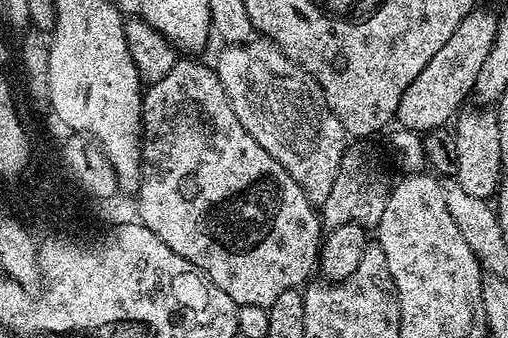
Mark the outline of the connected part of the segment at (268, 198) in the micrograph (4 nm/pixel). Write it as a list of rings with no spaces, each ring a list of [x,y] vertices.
[[[178,59],[174,63],[174,68],[164,78],[158,79],[158,83],[143,90],[140,123],[142,126],[140,190],[134,195],[134,201],[137,211],[140,212],[138,220],[141,225],[150,227],[150,231],[154,231],[154,235],[158,235],[158,239],[162,239],[166,247],[170,247],[170,251],[178,251],[182,259],[197,265],[205,277],[209,277],[218,288],[226,291],[226,295],[230,295],[230,299],[234,299],[237,307],[253,305],[267,309],[274,303],[274,299],[278,299],[278,295],[282,295],[282,291],[300,289],[309,280],[307,277],[314,273],[320,256],[321,218],[312,202],[308,200],[308,196],[302,191],[302,187],[294,183],[294,175],[290,175],[290,171],[286,171],[286,167],[282,167],[282,163],[278,163],[278,159],[274,159],[274,155],[270,155],[266,147],[260,146],[248,134],[246,127],[242,127],[242,123],[238,123],[238,115],[234,115],[230,99],[220,82],[220,76],[216,74],[211,64],[203,65],[200,59]]]

